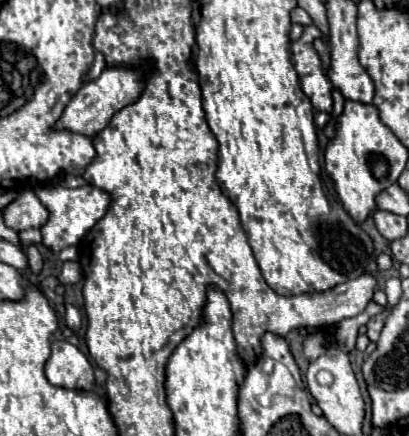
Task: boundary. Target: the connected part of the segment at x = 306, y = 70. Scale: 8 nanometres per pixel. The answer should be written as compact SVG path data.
M314 25L304 27L302 37L292 43L292 59L302 83L302 91L312 101L312 107L316 111L330 113L332 111L332 95L330 95L332 83L328 81L322 69L320 55L314 47L316 39L322 39L322 33Z

